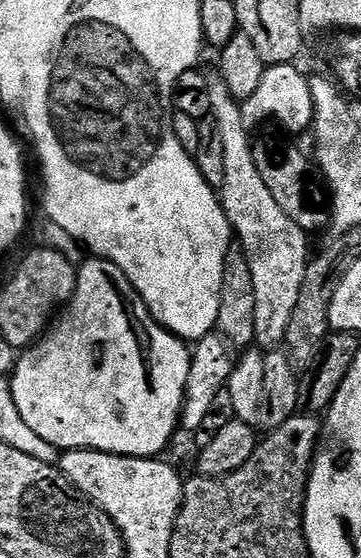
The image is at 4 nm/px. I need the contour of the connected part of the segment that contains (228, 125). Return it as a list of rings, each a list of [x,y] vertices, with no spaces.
[[[218,74],[209,79],[209,98],[213,101],[211,116],[217,122],[225,149],[225,182],[221,189],[223,213],[253,270],[253,290],[257,294],[257,314],[253,314],[255,344],[263,350],[275,350],[286,341],[289,318],[293,318],[293,309],[301,295],[301,282],[305,282],[309,236],[285,214],[285,210],[281,210],[281,206],[277,206],[273,194],[265,187],[253,162],[252,133],[245,126],[240,101],[229,94],[229,86]]]

